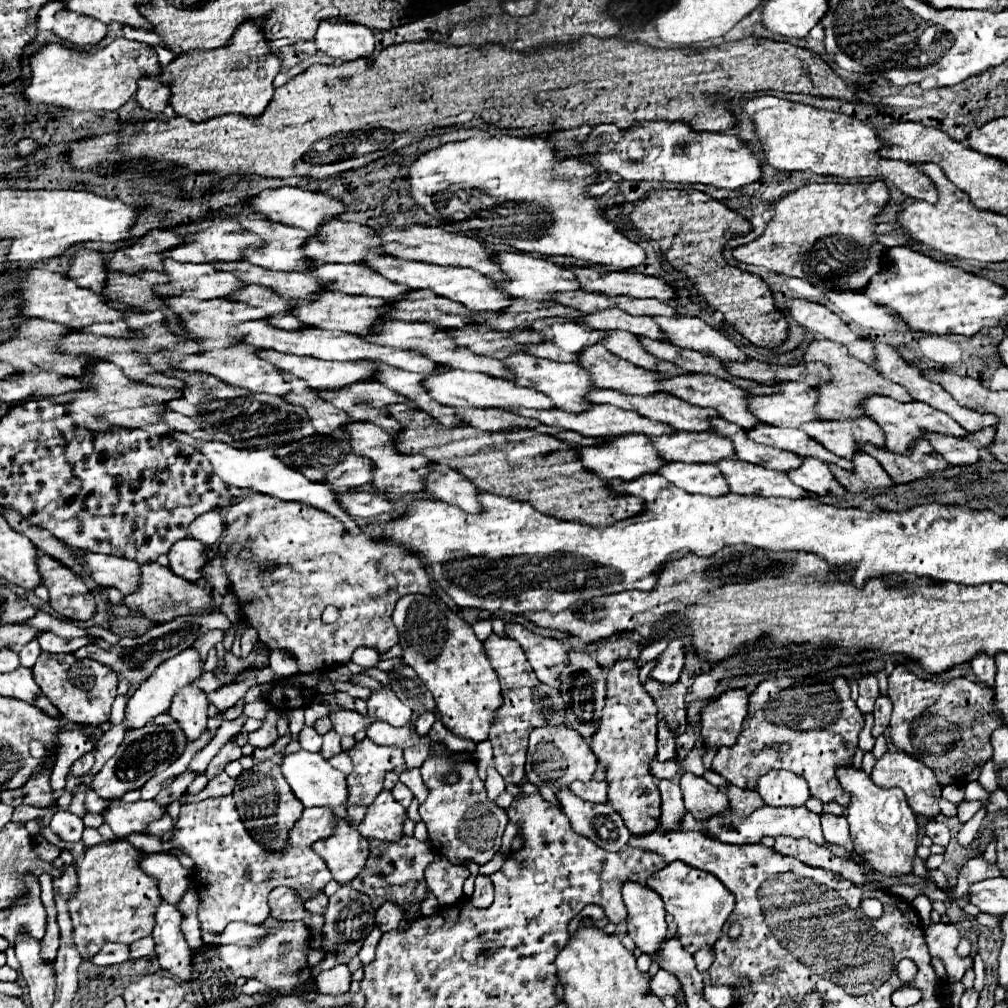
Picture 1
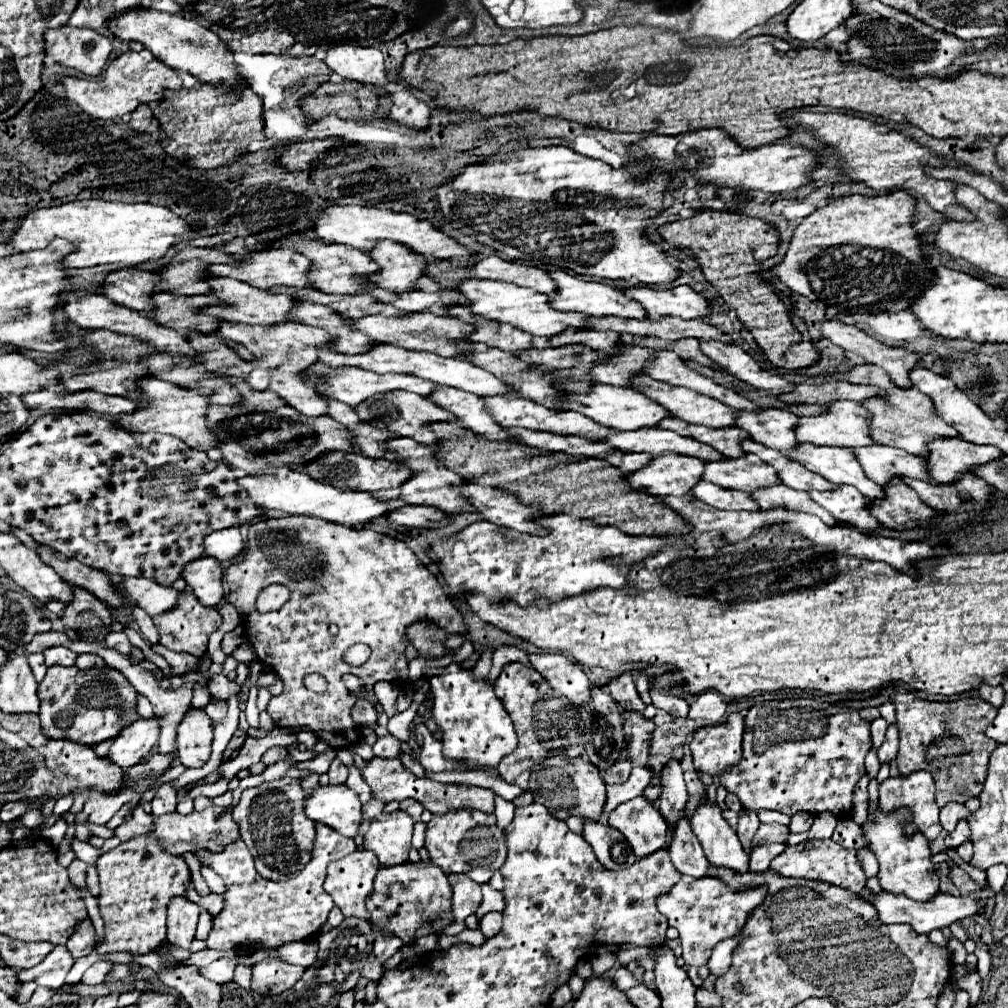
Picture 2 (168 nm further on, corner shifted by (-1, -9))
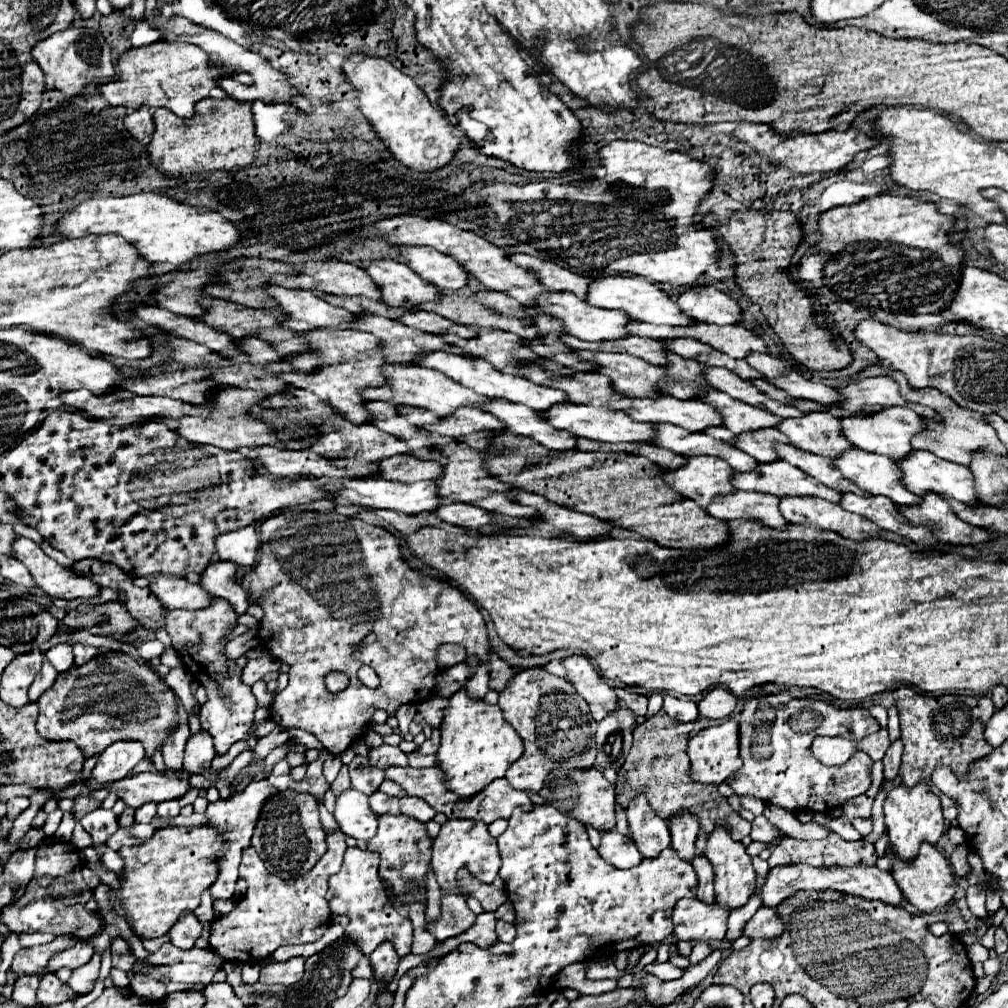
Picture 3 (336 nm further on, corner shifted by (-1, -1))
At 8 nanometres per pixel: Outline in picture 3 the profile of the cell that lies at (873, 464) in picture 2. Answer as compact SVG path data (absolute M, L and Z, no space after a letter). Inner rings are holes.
M910 451L910 455L896 459L898 469L902 473L902 485L912 491L914 495L924 495L928 491L934 491L938 495L944 497L952 497L956 501L962 503L970 503L976 505L978 503L978 495L974 491L974 483L972 483L972 473L968 467L962 467L958 463L950 463L946 459L938 459L936 455L930 455L928 451Z

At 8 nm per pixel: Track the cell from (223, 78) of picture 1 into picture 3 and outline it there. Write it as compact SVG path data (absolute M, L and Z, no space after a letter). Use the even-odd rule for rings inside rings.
M200 99L194 105L194 117L180 119L172 111L156 109L154 123L156 131L148 145L150 159L168 177L198 173L200 177L208 171L232 171L248 167L254 161L256 151L256 127L250 111L250 103L226 99Z

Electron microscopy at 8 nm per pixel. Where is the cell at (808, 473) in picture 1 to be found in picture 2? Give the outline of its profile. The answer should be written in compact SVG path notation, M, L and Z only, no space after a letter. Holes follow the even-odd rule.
M838 487L838 491L810 491L810 497L842 523L864 531L874 531L880 527L878 519L870 513L872 501L854 487Z

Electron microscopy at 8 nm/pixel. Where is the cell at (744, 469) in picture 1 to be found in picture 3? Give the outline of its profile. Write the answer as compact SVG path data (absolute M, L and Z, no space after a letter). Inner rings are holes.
M786 497L786 499L780 499L778 507L782 511L782 517L790 523L806 523L810 527L836 531L846 539L862 541L862 539L878 537L880 533L880 529L868 519L862 519L860 515L844 511L838 503L830 503L826 499Z

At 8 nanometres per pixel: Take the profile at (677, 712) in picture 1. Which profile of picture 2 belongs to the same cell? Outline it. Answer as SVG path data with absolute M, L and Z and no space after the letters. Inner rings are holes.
M658 709L656 717L654 717L654 733L650 739L650 757L646 767L654 773L652 783L645 789L643 796L656 803L662 793L662 783L660 783L660 771L664 769L664 765L672 759L680 761L682 759L682 749L684 749L684 741L690 733L694 733L694 721L692 719L680 719L680 717L672 717L666 711Z

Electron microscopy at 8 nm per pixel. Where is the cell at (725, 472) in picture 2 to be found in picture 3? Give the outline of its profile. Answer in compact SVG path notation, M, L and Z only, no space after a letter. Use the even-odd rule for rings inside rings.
M776 459L774 463L758 463L754 471L746 471L746 473L734 471L730 477L730 483L734 483L736 489L770 493L776 497L812 495L812 497L822 497L832 503L840 501L838 491L818 483L814 477L806 475L804 471L800 471L798 467L782 459Z

